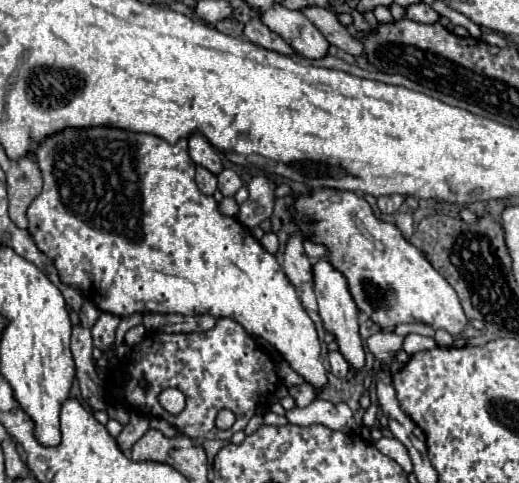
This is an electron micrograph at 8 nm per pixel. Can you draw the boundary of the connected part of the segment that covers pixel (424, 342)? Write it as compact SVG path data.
M410 334L406 336L404 340L404 350L412 356L416 354L418 350L430 350L430 348L436 348L438 342L434 338L428 338L428 336L420 336L420 334Z

